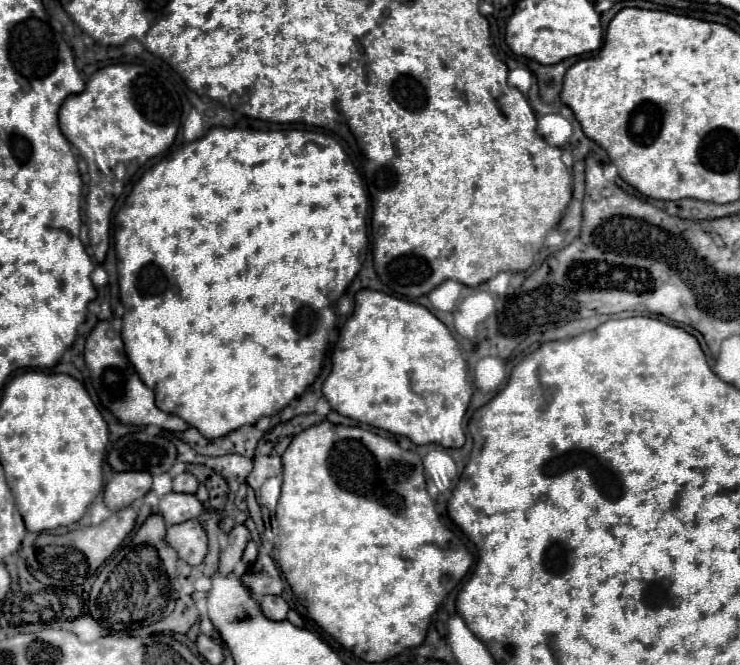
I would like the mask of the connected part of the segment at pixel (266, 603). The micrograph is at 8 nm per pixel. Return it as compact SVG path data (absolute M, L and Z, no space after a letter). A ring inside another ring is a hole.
M264 596L260 602L260 608L272 620L286 620L288 604L282 596Z

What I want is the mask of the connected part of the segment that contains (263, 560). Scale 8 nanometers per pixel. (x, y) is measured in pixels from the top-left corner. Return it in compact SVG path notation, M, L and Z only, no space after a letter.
M260 554L254 564L248 566L248 570L240 576L240 582L256 598L264 594L282 594L284 590L280 570L276 562L266 554Z

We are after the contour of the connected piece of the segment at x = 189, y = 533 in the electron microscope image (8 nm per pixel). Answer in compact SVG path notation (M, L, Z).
M194 520L170 526L166 532L166 542L178 552L182 560L192 566L200 564L208 552L208 536L204 528Z

